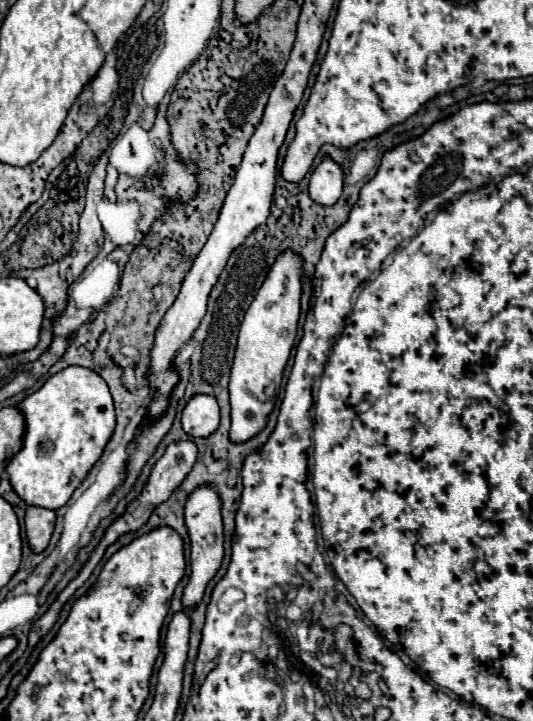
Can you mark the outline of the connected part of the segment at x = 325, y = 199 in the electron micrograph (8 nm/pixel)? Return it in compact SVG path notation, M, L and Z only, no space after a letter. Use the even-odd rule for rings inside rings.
M329 155L315 167L309 179L309 195L313 201L321 205L333 205L343 193L345 173L339 163L335 163Z

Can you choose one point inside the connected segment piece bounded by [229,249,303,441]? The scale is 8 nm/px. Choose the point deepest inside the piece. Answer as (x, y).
(268, 330)

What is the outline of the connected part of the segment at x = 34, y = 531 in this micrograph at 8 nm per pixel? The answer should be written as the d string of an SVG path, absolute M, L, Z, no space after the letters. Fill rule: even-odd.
M27 507L25 529L27 529L29 545L35 553L47 547L53 527L55 527L55 511L43 509L43 507Z

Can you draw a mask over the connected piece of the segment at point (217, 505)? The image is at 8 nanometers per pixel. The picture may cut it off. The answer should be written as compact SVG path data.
M211 485L195 487L185 501L185 525L191 539L191 581L183 591L183 609L195 607L207 583L213 579L223 561L223 517L221 517L221 497Z

